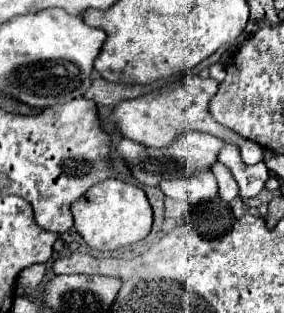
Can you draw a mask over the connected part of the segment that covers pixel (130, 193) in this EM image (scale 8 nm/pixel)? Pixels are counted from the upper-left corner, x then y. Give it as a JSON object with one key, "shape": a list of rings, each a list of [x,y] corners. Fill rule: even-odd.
{"shape":[[[106,179],[90,187],[76,203],[72,203],[74,229],[82,239],[98,251],[114,251],[144,239],[152,227],[152,207],[146,193],[140,187],[124,183],[120,179]]]}

